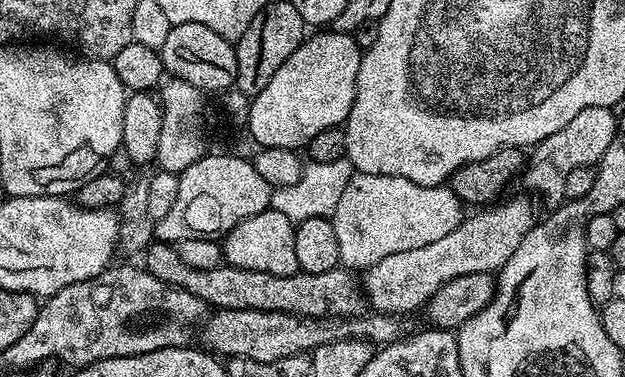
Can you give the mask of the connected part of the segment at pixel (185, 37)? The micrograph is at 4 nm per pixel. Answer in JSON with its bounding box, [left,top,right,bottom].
[158,22,238,94]

